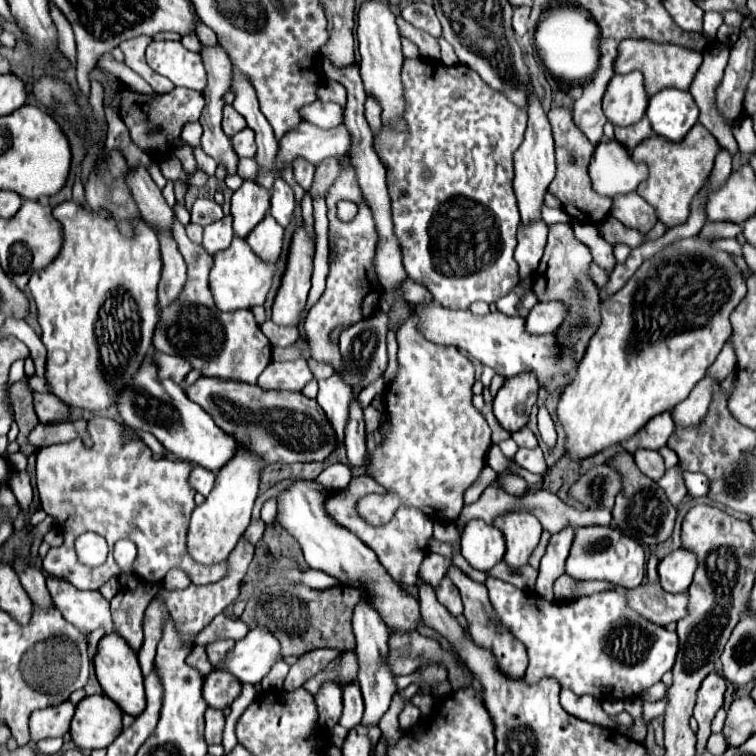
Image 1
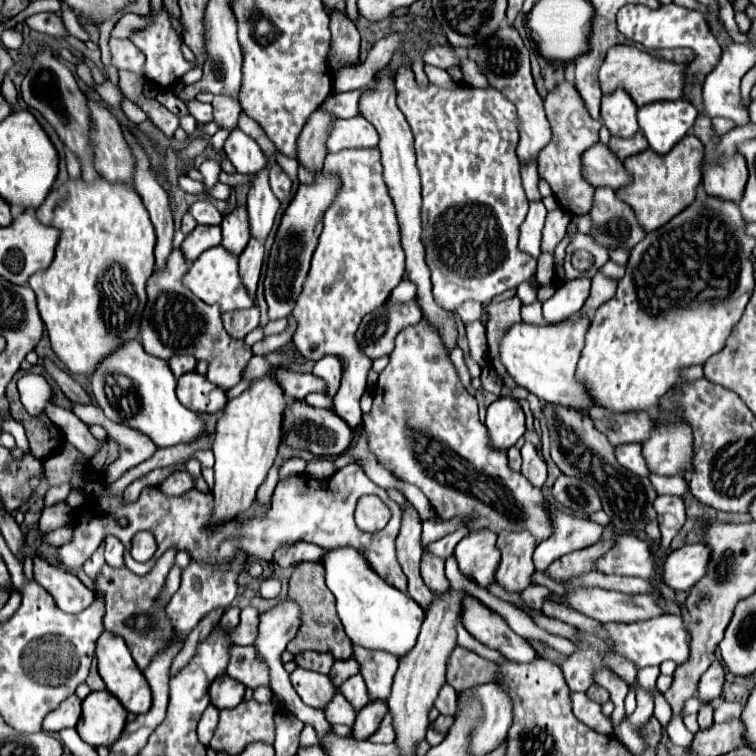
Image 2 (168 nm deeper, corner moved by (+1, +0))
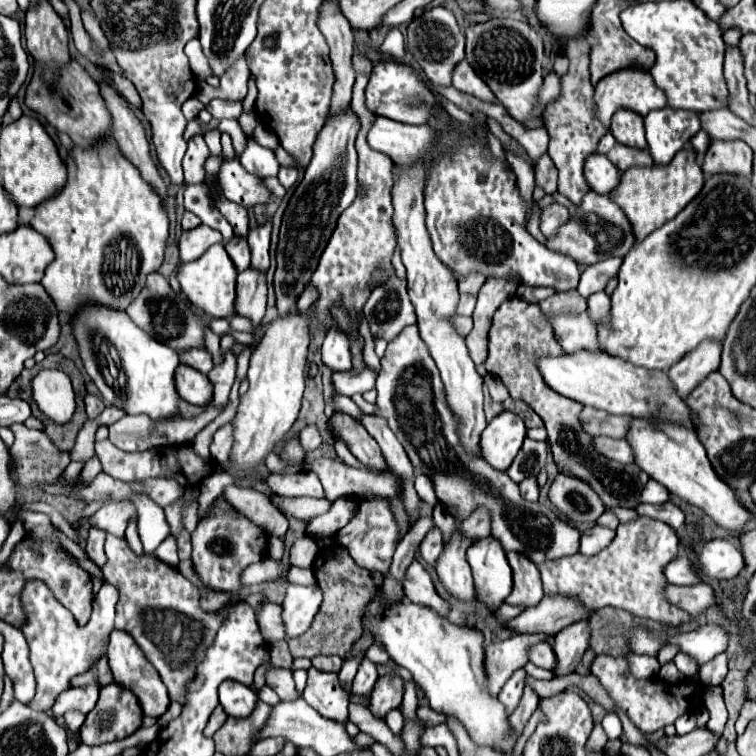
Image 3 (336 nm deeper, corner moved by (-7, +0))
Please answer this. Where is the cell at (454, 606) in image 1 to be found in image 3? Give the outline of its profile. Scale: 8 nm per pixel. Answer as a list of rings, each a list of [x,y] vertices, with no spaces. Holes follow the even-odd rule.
[[[432,529],[432,533],[424,539],[424,545],[420,545],[420,555],[430,567],[436,567],[436,561],[442,555],[442,549],[444,545],[442,545],[440,529]]]

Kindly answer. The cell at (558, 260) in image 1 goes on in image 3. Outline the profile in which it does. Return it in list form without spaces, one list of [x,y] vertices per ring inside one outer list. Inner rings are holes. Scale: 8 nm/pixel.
[[[554,203],[550,207],[544,207],[542,209],[542,223],[540,223],[540,231],[546,235],[546,237],[556,237],[558,235],[558,229],[564,225],[564,221],[568,221],[570,215],[568,215],[568,209],[560,203]]]

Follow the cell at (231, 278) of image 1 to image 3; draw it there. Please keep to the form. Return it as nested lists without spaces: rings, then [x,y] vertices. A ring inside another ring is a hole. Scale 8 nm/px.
[[[212,245],[208,253],[204,253],[200,259],[192,263],[184,263],[178,271],[178,281],[182,287],[182,293],[190,299],[194,307],[204,311],[210,317],[232,317],[236,315],[234,303],[236,303],[236,265],[228,257],[224,245]]]

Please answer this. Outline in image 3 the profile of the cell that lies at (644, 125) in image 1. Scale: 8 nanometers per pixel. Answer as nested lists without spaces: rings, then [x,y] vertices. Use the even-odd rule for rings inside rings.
[[[616,143],[606,155],[620,171],[626,171],[634,165],[652,165],[654,163],[648,149],[634,149],[622,143]]]

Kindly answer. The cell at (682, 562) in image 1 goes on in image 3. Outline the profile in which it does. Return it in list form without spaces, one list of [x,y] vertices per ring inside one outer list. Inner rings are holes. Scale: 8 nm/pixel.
[[[712,539],[704,543],[696,553],[696,561],[700,575],[718,581],[734,579],[744,565],[742,553],[730,539]]]

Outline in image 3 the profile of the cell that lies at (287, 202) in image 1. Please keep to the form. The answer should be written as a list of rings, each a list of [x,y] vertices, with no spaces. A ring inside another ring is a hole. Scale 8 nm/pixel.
[[[280,167],[278,179],[280,179],[280,183],[282,183],[284,189],[290,189],[298,181],[298,171],[294,167]]]

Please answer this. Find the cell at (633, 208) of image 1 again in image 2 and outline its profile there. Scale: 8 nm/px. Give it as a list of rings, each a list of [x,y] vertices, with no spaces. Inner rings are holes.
[[[608,187],[594,191],[594,203],[588,215],[592,219],[590,237],[608,251],[618,247],[632,249],[632,245],[642,241],[646,235],[638,225],[634,211]]]

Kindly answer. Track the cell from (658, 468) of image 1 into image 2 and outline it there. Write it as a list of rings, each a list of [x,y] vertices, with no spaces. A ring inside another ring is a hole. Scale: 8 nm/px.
[[[632,443],[632,445],[616,445],[616,459],[620,461],[620,465],[636,475],[642,475],[642,477],[648,477],[650,471],[648,471],[648,465],[642,457],[642,447],[638,443]]]

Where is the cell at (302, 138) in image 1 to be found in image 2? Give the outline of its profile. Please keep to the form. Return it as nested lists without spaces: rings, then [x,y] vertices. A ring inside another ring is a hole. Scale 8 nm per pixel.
[[[362,115],[352,119],[336,119],[328,137],[328,151],[336,153],[350,147],[376,147],[378,133]]]

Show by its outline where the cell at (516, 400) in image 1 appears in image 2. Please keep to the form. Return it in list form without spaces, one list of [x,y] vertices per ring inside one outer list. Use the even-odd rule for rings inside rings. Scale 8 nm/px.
[[[514,397],[496,399],[486,413],[488,441],[494,449],[510,449],[526,431],[524,411]]]

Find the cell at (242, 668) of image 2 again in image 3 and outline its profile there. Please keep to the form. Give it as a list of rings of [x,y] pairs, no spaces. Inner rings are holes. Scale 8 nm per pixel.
[[[264,663],[264,667],[266,667],[266,677],[264,679],[266,679],[268,687],[272,687],[282,701],[296,699],[296,687],[294,687],[292,671],[290,669],[272,667],[270,663]]]

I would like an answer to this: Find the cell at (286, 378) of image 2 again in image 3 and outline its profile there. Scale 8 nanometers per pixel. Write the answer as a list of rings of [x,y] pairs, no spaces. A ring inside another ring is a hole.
[[[366,367],[364,373],[352,373],[352,369],[348,373],[332,373],[332,387],[338,395],[348,395],[352,397],[354,393],[364,393],[368,389],[374,389],[376,383],[376,375]]]

